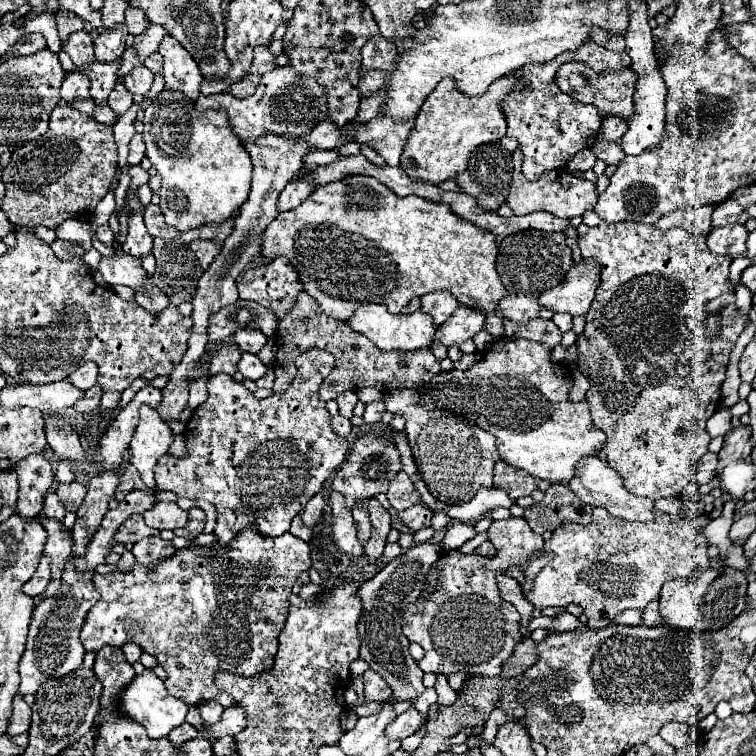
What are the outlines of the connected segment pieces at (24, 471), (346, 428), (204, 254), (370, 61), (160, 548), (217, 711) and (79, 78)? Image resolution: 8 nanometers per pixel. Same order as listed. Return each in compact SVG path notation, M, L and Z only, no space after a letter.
M42 452L28 454L26 458L16 462L18 474L18 512L20 516L40 516L42 500L52 486L52 468Z
M334 416L332 418L332 428L340 434L340 436L350 436L350 432L352 432L352 424L350 424L350 420L348 418L344 418L344 416Z
M194 240L194 242L190 242L190 248L192 248L192 252L196 254L196 258L200 260L200 266L206 270L206 268L212 264L216 252L220 252L220 242Z
M376 34L372 36L372 40L368 40L368 44L362 48L362 72L372 72L372 70L380 70L380 72L392 72L396 68L396 58L398 50L394 46L394 42L384 40L384 36Z
M154 536L154 538L144 538L144 540L136 542L134 548L132 548L132 552L134 552L136 560L142 566L154 568L154 564L158 564L158 562L174 556L176 548L174 548L174 544L170 540L164 540L160 536Z
M204 702L198 706L198 710L200 710L200 716L204 718L206 724L216 724L224 712L224 708L218 702Z
M70 72L70 74L66 74L66 78L62 82L60 94L62 94L62 100L66 104L72 104L76 98L88 100L90 98L90 80L86 76L82 76L82 74Z

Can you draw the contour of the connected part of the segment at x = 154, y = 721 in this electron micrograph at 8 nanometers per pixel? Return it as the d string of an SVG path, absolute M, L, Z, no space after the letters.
M144 670L140 676L136 676L132 680L132 684L126 688L126 692L120 694L120 706L122 706L122 710L126 714L134 716L134 720L138 720L146 728L146 732L148 732L150 738L168 736L170 730L176 728L176 726L180 726L184 722L186 714L188 714L188 706L182 700L174 698L166 690L164 682L152 670Z

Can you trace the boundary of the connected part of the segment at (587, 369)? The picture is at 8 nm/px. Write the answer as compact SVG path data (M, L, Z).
M602 222L596 228L590 228L586 236L578 238L578 246L582 250L584 260L592 260L600 268L600 286L596 290L596 298L586 314L586 328L582 336L578 338L578 350L580 350L580 370L586 378L590 378L590 390L586 392L586 398L590 402L592 420L594 426L600 428L606 434L606 444L598 452L598 456L614 470L624 482L624 488L632 494L646 496L652 500L666 498L666 496L678 496L694 478L694 462L708 450L710 436L706 432L708 418L718 410L720 406L720 384L726 378L726 366L728 366L728 354L738 338L738 334L748 324L748 318L738 314L734 306L734 288L728 284L728 264L730 260L722 260L720 256L712 256L706 246L706 234L692 234L684 228L676 230L656 230L650 224L638 224L638 222Z

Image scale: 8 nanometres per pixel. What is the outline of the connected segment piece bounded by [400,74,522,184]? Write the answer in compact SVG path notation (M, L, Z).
M508 74L508 76L500 76L482 96L468 96L464 92L458 90L456 80L452 78L444 78L442 82L438 82L438 86L434 88L434 92L424 100L414 128L408 136L408 142L404 146L402 158L400 158L400 166L404 168L404 172L412 178L412 180L426 180L432 184L440 184L444 180L454 180L460 172L464 172L466 164L468 164L468 156L472 154L474 148L478 148L480 144L486 142L496 142L506 134L506 116L502 112L502 100L514 90L522 86L522 78L516 74Z

